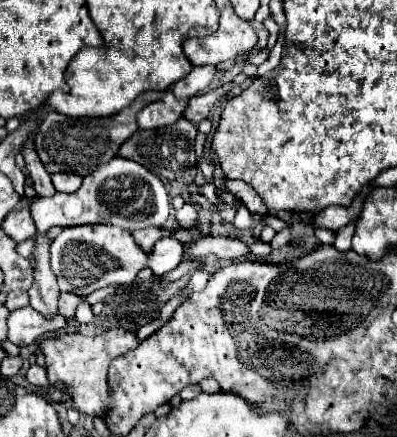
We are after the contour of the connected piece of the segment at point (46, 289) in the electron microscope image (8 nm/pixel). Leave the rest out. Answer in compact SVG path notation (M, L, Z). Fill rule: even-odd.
M36 231L34 235L36 247L34 247L34 257L32 257L32 265L34 265L34 283L30 287L30 305L40 311L42 315L56 315L58 313L58 285L56 285L56 275L50 269L50 243L52 239L48 237L48 233Z

